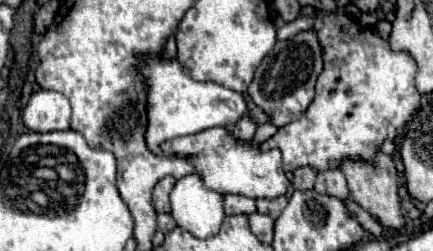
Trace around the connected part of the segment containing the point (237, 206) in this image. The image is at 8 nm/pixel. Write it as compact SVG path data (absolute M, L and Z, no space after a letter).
M224 195L224 213L226 215L238 215L238 213L250 215L254 211L256 211L254 199L248 199L242 195Z

